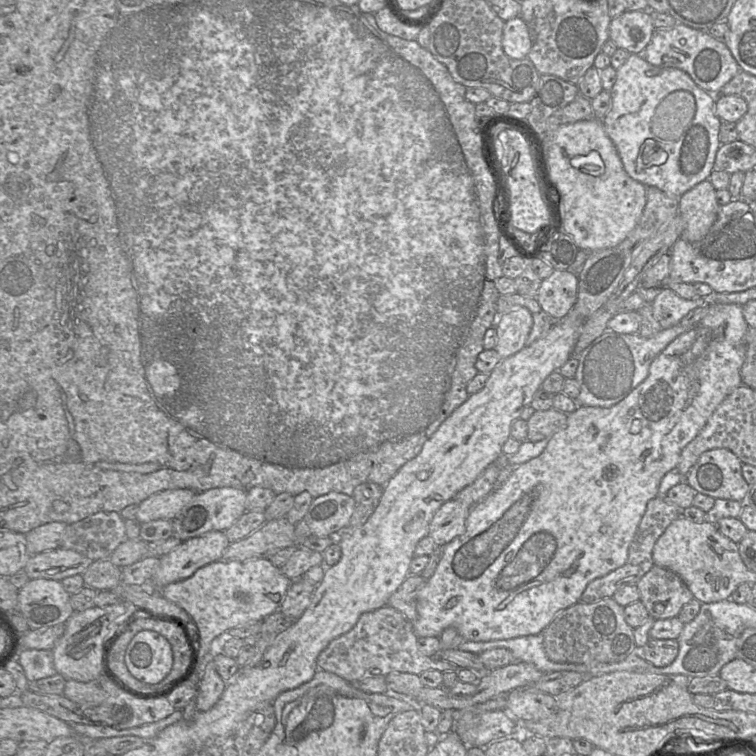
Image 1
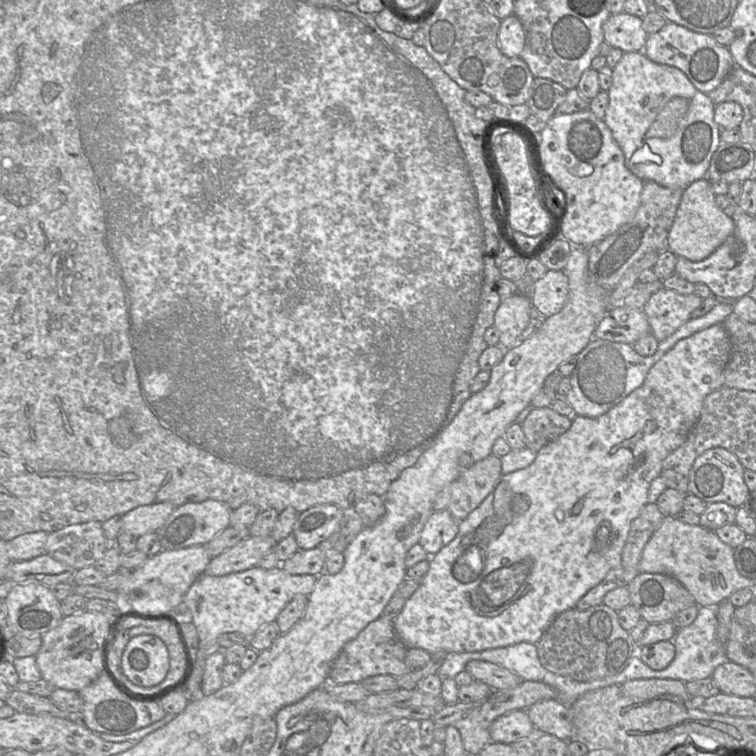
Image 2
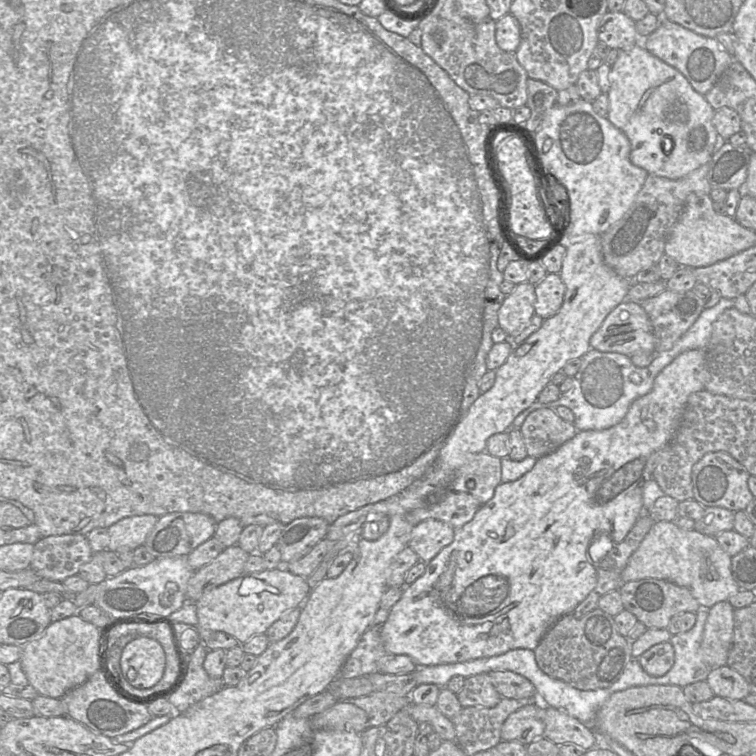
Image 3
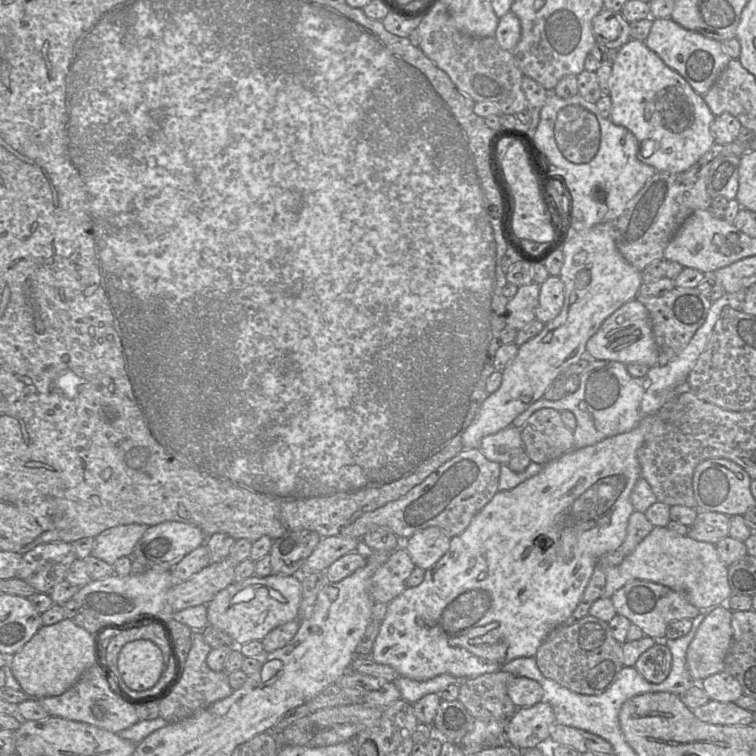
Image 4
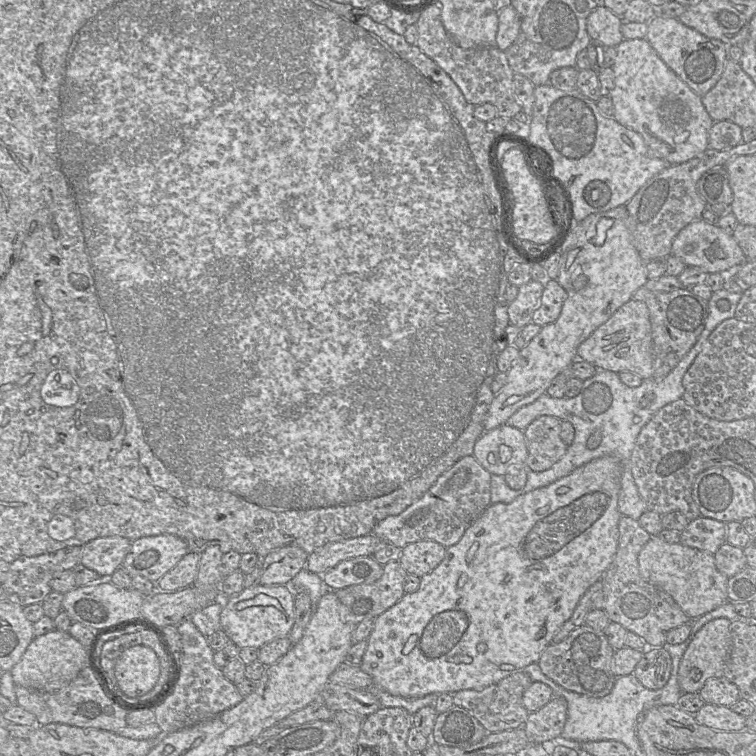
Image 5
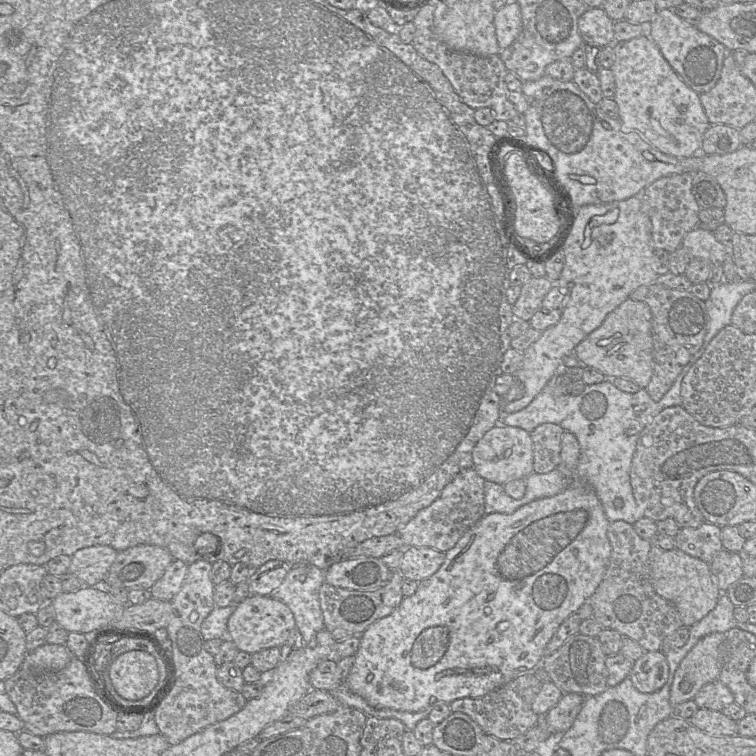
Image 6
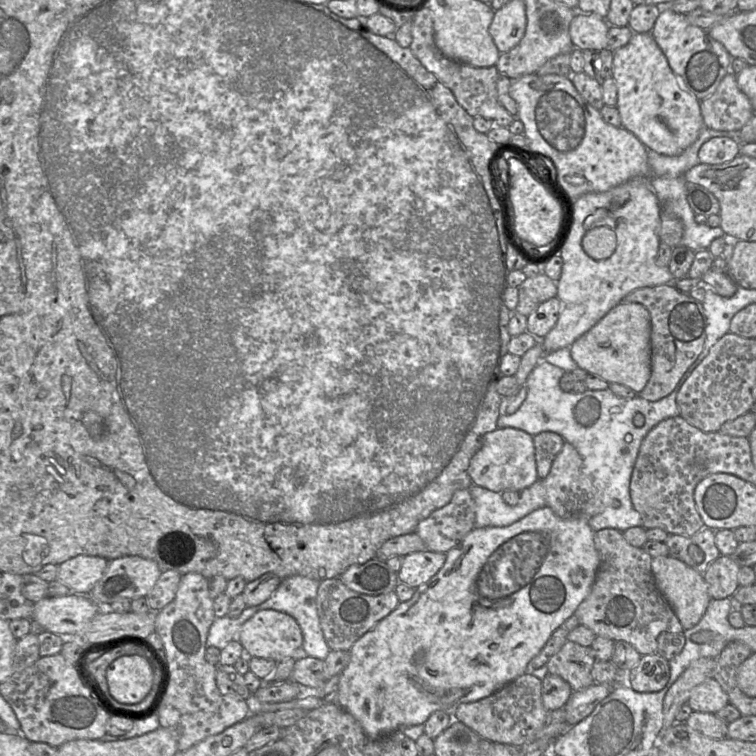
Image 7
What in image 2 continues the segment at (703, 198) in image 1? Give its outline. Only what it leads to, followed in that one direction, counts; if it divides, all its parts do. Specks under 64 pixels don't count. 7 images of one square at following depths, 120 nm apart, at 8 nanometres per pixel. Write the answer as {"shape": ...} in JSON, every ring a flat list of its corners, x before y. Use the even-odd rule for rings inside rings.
{"shape":[[708,178,694,181,684,189,674,222,668,234,668,250,676,256,698,262,707,258,733,234,734,221,717,206,715,196]]}

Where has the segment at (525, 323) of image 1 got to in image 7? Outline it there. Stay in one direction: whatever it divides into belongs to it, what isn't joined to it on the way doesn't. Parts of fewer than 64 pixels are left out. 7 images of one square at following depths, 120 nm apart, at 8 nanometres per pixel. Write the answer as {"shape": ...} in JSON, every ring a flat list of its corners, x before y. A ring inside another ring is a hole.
{"shape":[[546,274,526,278,518,288,518,303,514,312,529,315,541,303,557,296,557,283]]}

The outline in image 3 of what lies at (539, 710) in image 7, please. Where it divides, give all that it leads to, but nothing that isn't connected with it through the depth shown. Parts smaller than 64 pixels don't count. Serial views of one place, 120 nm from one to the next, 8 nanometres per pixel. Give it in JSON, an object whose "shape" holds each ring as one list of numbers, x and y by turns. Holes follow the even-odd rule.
{"shape":[[488,673,467,677,457,697,462,707,492,708,502,699]]}

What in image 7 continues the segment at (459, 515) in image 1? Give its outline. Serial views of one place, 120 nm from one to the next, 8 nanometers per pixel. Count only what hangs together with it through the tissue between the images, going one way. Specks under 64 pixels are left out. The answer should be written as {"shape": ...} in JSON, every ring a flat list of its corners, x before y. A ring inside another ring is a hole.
{"shape":[[425,550,407,554,397,572,398,580,416,589,438,573,445,561,446,554,443,552]]}

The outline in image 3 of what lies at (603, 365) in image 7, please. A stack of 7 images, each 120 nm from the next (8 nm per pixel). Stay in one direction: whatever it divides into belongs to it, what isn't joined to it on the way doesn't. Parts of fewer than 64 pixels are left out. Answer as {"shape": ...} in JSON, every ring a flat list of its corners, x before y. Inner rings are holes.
{"shape":[[625,300,617,305,590,338,590,347,628,357,655,353,653,327,640,303]]}

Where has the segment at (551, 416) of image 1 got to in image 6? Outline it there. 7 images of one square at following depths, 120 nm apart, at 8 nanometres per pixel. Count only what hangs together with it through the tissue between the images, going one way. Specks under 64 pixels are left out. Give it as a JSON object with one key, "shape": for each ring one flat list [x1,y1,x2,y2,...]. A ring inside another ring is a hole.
{"shape":[[543,423,531,433,533,444,533,472,548,473,561,462,561,441,564,430,554,423]]}

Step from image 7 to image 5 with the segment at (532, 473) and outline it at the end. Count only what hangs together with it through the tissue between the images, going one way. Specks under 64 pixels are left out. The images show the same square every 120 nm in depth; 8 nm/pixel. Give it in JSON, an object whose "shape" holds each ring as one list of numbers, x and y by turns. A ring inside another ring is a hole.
{"shape":[[503,424,485,431,476,441,472,455,492,475,505,475,515,464,527,458,525,434,521,429]]}

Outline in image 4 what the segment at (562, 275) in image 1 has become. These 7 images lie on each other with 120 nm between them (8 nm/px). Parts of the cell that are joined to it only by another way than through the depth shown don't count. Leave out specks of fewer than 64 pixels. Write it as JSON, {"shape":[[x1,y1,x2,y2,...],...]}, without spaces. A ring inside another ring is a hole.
{"shape":[[549,276,541,285,535,316,546,324,561,311,564,303,564,284,558,276]]}

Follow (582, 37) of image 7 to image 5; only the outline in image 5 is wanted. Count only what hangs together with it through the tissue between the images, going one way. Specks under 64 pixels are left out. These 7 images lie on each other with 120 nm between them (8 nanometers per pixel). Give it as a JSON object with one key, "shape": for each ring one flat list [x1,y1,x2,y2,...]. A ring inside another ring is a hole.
{"shape":[[600,3,588,16,586,29,592,42,603,47,617,47,624,39,621,33,622,23,622,17]]}

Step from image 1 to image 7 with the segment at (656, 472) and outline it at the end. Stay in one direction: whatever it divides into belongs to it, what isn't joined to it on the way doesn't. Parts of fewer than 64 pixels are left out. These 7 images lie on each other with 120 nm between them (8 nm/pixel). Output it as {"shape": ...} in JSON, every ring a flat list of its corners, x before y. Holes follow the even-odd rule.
{"shape":[[544,506,542,508,536,509,531,513,527,514,525,517,521,518,520,520,514,522,509,526,504,527,475,527,472,529,464,538,463,540,454,548,450,549,446,552,446,561,442,568,436,573,428,582,418,586,415,589,414,595,412,598,405,602,399,602,397,607,388,614,385,618,380,620,371,630,366,632,363,636,361,636,351,647,350,649,350,660,344,670,340,673,340,679,338,684,338,693,336,698,336,703,345,711,350,713,361,725,367,739,375,740,380,737,393,734,395,732,400,732,401,730,406,727,419,725,427,721,432,713,435,711,444,711,447,714,454,718,454,714,458,708,458,706,462,703,471,703,478,701,480,699,486,698,508,683,512,682,519,676,527,673,527,665,529,661,534,658,540,650,544,647,548,639,550,638,551,634,559,628,569,617,571,617,580,603,589,595,591,588,593,586,596,572,599,566,599,554,595,548,594,544,594,534,595,532,591,529,589,523,589,519,563,519,557,516,551,508,548,506]]}

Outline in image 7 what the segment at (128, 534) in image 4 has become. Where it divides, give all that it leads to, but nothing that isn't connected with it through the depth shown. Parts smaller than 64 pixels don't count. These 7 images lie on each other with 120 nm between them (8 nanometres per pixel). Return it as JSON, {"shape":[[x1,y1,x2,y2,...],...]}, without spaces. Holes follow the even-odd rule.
{"shape":[[78,555,58,565,56,580,67,586,71,593,87,595,100,580,108,565,108,560,100,556]]}

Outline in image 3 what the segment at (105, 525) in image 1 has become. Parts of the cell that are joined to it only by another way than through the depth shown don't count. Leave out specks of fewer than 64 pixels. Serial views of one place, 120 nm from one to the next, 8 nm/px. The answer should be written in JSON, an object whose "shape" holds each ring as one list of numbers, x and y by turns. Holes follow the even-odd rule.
{"shape":[[86,535,48,536,34,544,30,568,40,578,62,582,77,575,93,554]]}

